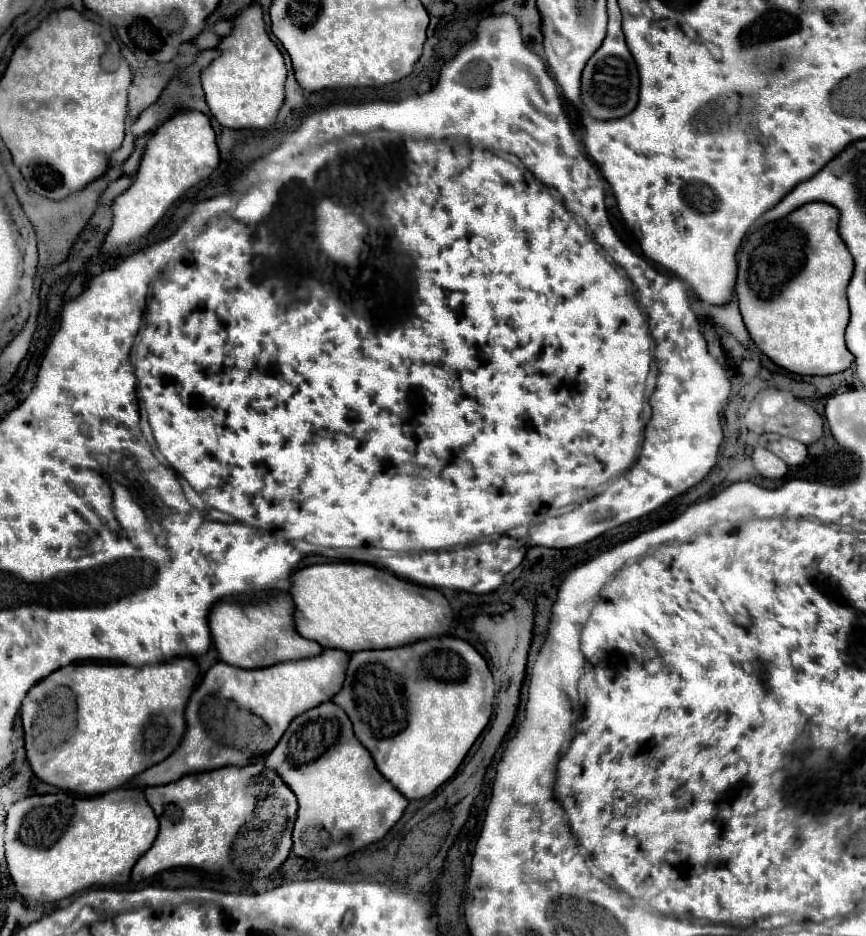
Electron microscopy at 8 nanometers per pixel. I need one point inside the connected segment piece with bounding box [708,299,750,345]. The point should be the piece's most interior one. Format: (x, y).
(728, 316)

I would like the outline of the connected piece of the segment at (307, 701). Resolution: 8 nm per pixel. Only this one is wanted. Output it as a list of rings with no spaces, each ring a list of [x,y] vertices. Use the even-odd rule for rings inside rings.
[[[326,649],[314,659],[288,661],[252,671],[226,663],[212,665],[186,707],[188,729],[182,743],[168,759],[138,775],[134,783],[138,787],[166,785],[188,773],[212,771],[226,765],[244,767],[248,761],[268,755],[294,717],[310,707],[318,707],[318,703],[330,701],[342,689],[348,659],[346,651]]]

